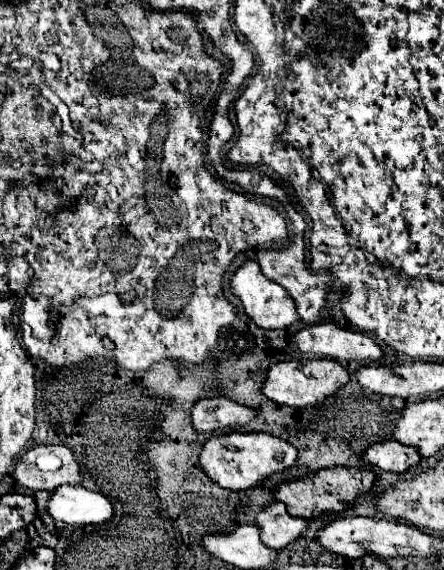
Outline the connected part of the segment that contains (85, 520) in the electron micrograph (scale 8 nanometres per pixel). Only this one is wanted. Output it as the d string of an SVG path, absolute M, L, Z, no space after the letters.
M61 485L53 491L47 511L55 521L71 525L101 525L115 517L111 499L81 485Z

